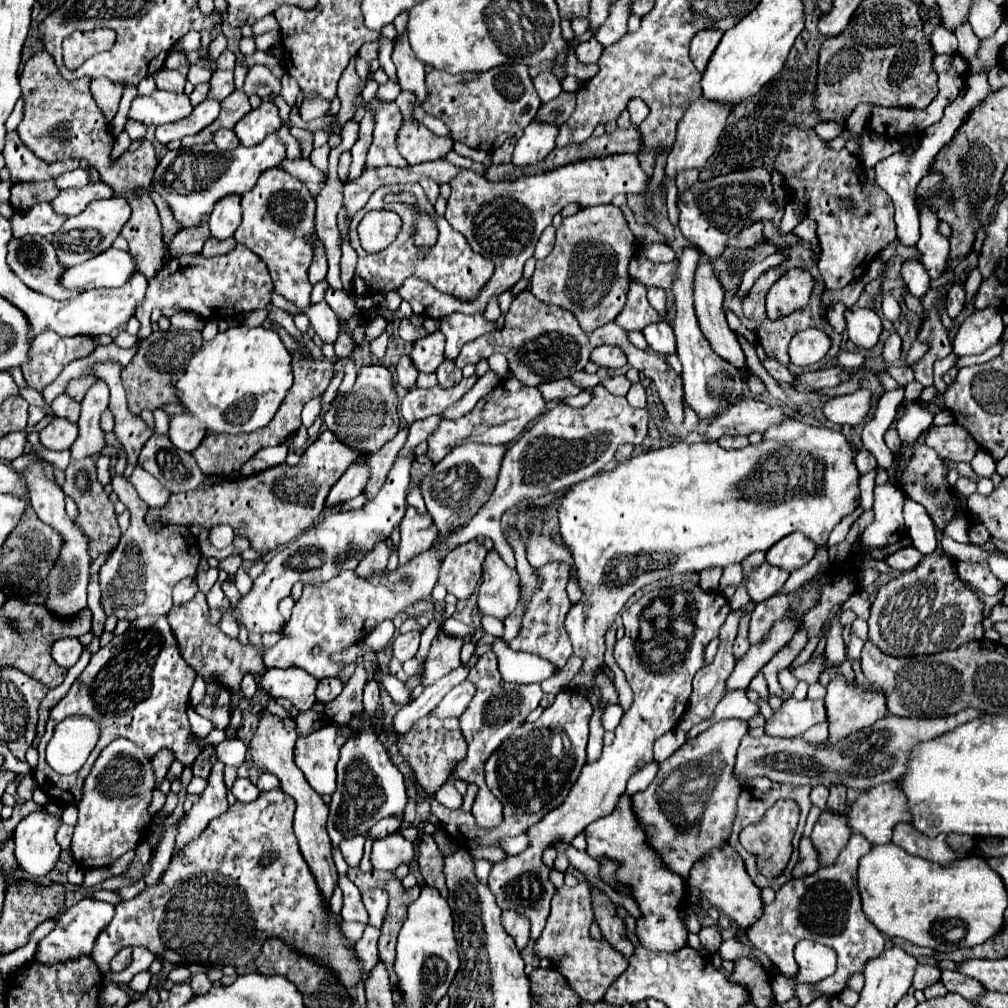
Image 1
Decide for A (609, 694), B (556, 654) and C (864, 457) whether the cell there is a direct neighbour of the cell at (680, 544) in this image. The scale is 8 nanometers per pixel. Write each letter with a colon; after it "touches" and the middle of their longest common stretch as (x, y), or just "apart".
A: touches (598, 688)
B: touches (566, 630)
C: touches (855, 463)

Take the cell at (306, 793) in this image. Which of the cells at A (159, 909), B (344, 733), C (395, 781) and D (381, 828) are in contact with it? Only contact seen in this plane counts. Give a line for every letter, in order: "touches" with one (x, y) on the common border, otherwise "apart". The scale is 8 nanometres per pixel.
A: touches (298, 844)
B: touches (303, 772)
C: touches (327, 829)
D: apart

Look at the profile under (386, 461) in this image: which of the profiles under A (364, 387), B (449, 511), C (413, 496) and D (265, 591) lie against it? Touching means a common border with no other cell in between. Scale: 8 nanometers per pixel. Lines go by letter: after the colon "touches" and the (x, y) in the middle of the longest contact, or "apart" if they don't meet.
A: touches (385, 443)
B: apart
C: apart
D: touches (384, 482)

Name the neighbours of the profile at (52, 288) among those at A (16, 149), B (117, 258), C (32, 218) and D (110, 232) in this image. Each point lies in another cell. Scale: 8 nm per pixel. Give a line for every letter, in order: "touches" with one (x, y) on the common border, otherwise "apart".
A: apart
B: touches (66, 286)
C: touches (28, 234)
D: touches (57, 255)

